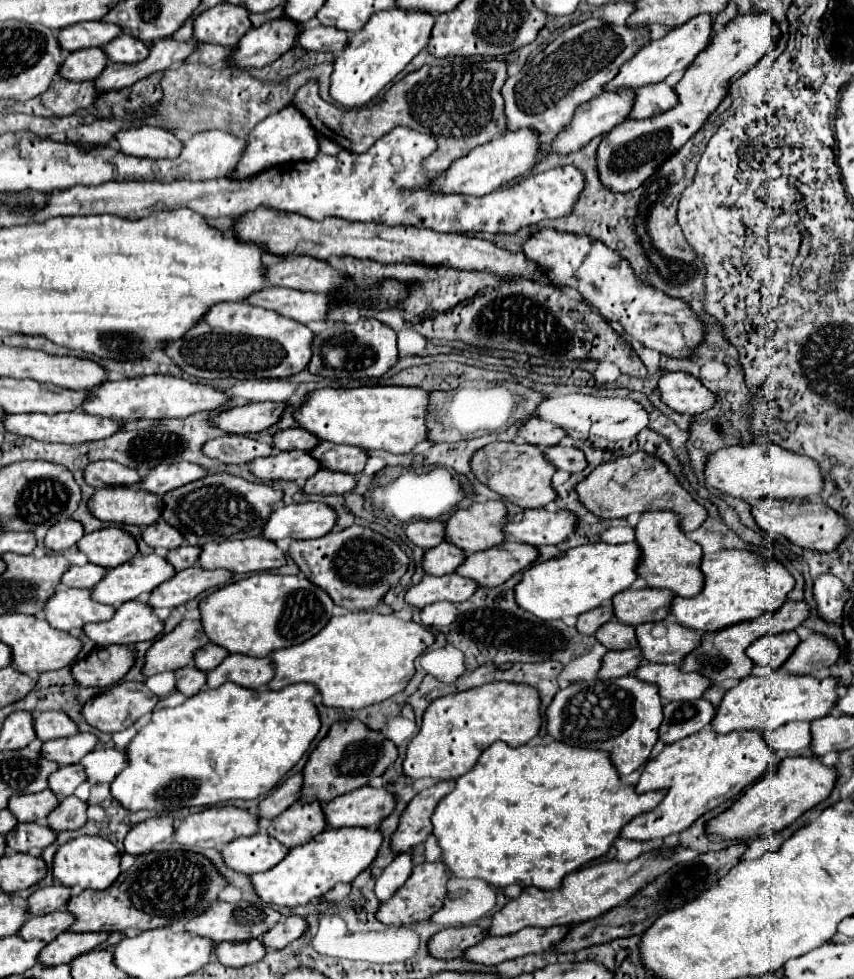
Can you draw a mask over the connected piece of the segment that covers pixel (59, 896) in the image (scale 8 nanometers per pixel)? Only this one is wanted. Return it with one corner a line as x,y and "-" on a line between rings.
51,885
51,887
37,889
29,897
29,913
31,915
45,915
45,913
67,909
71,893
73,891
69,891
69,887
65,887
65,885

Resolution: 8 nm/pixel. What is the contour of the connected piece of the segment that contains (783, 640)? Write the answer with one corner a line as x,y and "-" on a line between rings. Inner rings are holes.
795,631
779,633
779,635
765,635
765,637
757,639
747,649
747,653
755,665
769,667
769,669
781,669
781,665
793,655
799,641
801,639

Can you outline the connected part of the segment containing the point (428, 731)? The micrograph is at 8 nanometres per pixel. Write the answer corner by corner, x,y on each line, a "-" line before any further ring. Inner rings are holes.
495,681
471,691
439,697
427,707
421,731
407,747
403,771
413,779
461,777
477,765
481,751
495,741
505,741
511,747
519,747
537,737
543,723
539,707
539,691
527,683

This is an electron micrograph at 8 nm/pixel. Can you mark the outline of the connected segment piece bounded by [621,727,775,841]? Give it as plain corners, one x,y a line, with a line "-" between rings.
707,727
681,741
665,745
657,757
647,761
635,789
667,789
667,795
655,809
629,821
621,831
621,837
651,841
663,839
669,833
681,833
703,813
735,799
745,787
755,783
771,763
775,763
775,753
759,731
733,731
723,735
713,733
713,729

